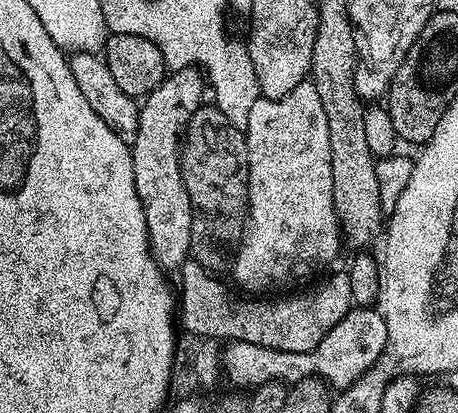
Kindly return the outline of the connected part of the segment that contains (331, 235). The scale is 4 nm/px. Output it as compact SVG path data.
M305 79L290 95L275 101L261 96L258 103L250 110L250 119L244 138L248 144L248 219L244 226L244 235L240 238L240 248L230 266L230 274L245 289L248 295L268 295L273 291L280 291L287 281L296 281L307 273L315 271L319 265L328 265L336 257L336 252L342 246L340 222L334 211L334 175L330 175L330 131L326 127L326 111L322 111L322 99L318 99L318 91L313 87L311 80Z

